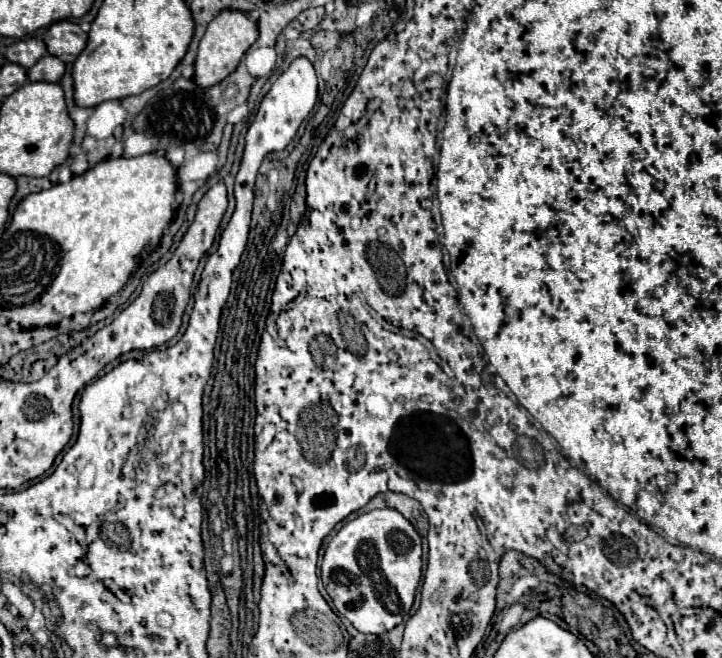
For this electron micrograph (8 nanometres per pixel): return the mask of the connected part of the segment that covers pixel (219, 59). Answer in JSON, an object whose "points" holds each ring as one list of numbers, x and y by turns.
{"points":[[223,9,209,25,207,31,199,43,199,51,197,51,197,59,195,59,195,75,193,81,199,87,213,87,215,83,223,81,227,75,231,75,239,61,243,59,243,55,247,53,247,49,257,41,257,21,241,11,241,9]]}

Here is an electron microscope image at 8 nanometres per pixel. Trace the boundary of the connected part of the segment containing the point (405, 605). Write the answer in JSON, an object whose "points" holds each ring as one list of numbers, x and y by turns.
{"points":[[373,509,347,521,329,541,321,563,321,581,333,599,335,609,347,617,357,631,381,635,399,625,413,605,415,591,421,581,421,553,421,537,411,521,395,509]]}

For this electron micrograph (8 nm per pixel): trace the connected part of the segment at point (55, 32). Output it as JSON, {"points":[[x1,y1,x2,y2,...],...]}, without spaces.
{"points":[[57,21,53,23,47,33,43,35,47,51,55,57,61,55,79,55,87,45,87,33,71,21]]}

